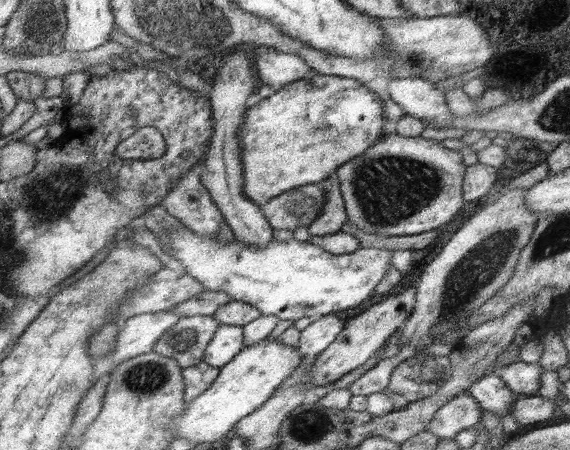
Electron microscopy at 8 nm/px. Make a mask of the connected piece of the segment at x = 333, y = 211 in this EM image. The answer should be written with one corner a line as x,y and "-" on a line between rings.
328,178
320,183
324,188
324,210
307,229
311,236
326,236
342,231
342,226
348,222
347,212
343,201
339,182

